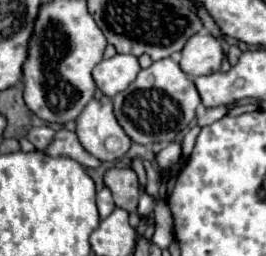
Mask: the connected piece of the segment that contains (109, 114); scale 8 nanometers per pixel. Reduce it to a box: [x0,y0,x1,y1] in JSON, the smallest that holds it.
[75,97,133,161]

